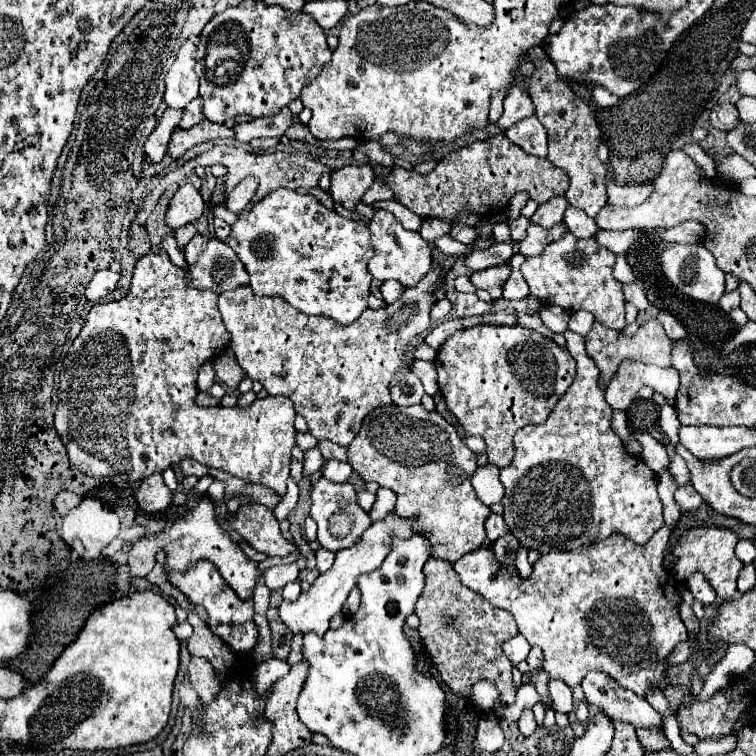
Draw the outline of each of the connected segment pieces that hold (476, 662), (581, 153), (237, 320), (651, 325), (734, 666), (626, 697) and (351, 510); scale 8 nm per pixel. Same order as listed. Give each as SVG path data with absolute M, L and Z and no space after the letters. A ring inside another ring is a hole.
M435 557L427 559L423 565L423 575L425 589L415 605L415 615L421 621L417 631L445 685L457 697L471 701L471 687L481 679L489 679L499 691L499 701L513 703L517 689L511 683L511 661L501 651L501 643L517 635L513 617L507 611L485 603L485 599L481 599L475 591L469 591L469 587L457 579L457 573L449 561Z
M541 45L533 47L527 59L535 65L535 71L529 77L529 83L523 87L523 91L531 97L535 105L535 115L549 133L547 159L553 163L553 167L561 167L561 171L565 171L569 177L569 189L565 193L567 203L573 203L573 207L579 207L589 217L595 217L597 211L607 203L607 193L603 183L607 169L601 161L597 161L601 131L597 127L593 109L589 103L579 99L567 83L561 83L561 79L557 79L557 71L553 63L549 63L549 57Z
M433 263L429 273L421 277L421 283L409 287L401 293L401 297L387 305L385 309L365 309L359 319L349 325L341 325L329 317L309 317L295 307L291 307L281 297L259 297L253 295L251 287L237 287L231 291L219 293L217 307L223 317L227 331L231 333L231 349L237 357L237 363L247 371L253 381L263 383L269 395L285 395L295 403L295 411L305 417L309 425L309 433L321 441L329 439L337 445L349 447L355 439L361 421L373 409L391 403L389 383L399 371L405 355L409 353L409 343L413 337L423 335L429 325L429 311L435 303L433 293L439 289L443 281L443 269L439 263Z
M653 317L649 321L645 321L635 335L617 333L613 329L601 325L599 321L595 321L593 327L591 327L591 331L585 335L585 349L587 349L589 359L599 369L599 385L603 389L607 389L607 385L611 383L611 379L617 375L619 363L623 363L625 359L635 359L635 361L641 361L645 365L671 367L671 345L673 345L673 341L665 335L661 323L657 323L657 319L653 319Z
M743 644L728 647L725 656L714 666L707 675L698 701L707 701L716 691L729 684L731 676L739 676L748 671L755 661L753 651Z
M589 673L581 683L585 697L591 705L597 705L601 711L611 715L611 719L621 719L633 727L662 728L662 717L639 695L617 687L607 675Z
M325 477L317 479L311 487L311 511L309 515L315 519L317 523L317 541L321 543L321 547L329 549L329 551L339 551L339 549L345 549L349 545L353 545L361 535L363 531L369 527L369 515L367 511L363 511L359 505L357 505L357 493L355 493L355 487L349 485L349 483L333 483ZM331 521L349 521L349 529L345 535L335 535L331 531Z

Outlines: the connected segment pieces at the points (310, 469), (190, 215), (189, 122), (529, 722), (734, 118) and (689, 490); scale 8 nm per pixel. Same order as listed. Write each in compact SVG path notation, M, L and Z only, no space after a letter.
M317 447L304 453L303 473L305 479L309 479L311 473L315 473L323 463L323 456Z
M185 183L183 187L179 187L179 191L173 195L173 199L169 203L169 209L165 215L165 225L171 231L177 231L177 229L197 221L203 215L203 209L205 209L205 203L203 203L199 191L193 185Z
M193 99L185 109L183 109L183 117L179 121L179 129L191 129L193 125L197 125L203 119L201 115L201 99Z
M527 707L525 711L521 713L519 721L517 721L517 727L519 727L521 735L525 735L525 737L529 737L529 735L537 729L537 723L535 723L535 718L531 708Z
M734 104L716 105L711 113L711 125L722 131L730 131L731 127L741 122Z
M687 483L687 485L683 485L683 487L679 487L679 489L675 491L675 501L677 501L677 505L679 505L681 511L693 511L693 509L697 509L705 499L695 491L695 487L693 487L691 483Z

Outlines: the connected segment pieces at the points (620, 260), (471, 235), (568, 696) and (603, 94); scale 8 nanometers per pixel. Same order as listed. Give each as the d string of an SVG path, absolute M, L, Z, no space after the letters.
M619 255L617 257L617 263L615 263L615 269L613 269L613 275L615 275L615 279L617 281L621 281L621 283L633 283L633 273L631 273L631 267L629 267L629 263L625 261L625 255Z
M455 225L453 229L451 229L451 239L455 239L455 241L459 241L459 243L465 243L465 245L469 245L469 243L473 243L475 241L475 237L477 237L477 233L475 233L475 229L471 229L471 227L465 227L465 225Z
M549 679L549 705L559 713L573 711L573 693L561 679Z
M595 87L593 89L593 101L599 105L599 107L613 107L617 105L617 97L615 95L609 95L609 91L605 91L603 87Z

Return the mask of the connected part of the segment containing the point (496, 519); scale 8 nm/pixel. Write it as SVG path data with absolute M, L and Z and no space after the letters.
M491 513L489 519L487 519L487 523L485 523L485 531L487 531L487 537L489 537L491 541L497 541L497 539L499 539L501 535L505 535L509 529L507 529L507 525L505 525L505 521L503 521L501 515Z

